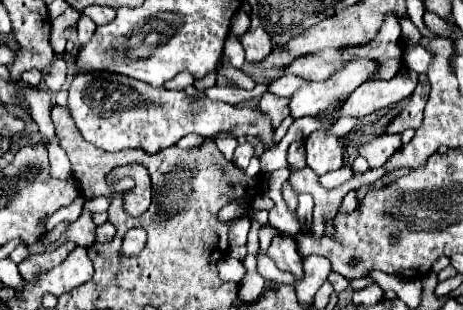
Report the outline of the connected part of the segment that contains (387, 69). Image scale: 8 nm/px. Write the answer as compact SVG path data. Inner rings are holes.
M387 16L375 40L351 50L351 58L363 58L363 56L381 62L381 70L379 74L375 74L375 78L389 80L403 68L403 60L401 60L403 40L401 40L401 28L397 18Z

